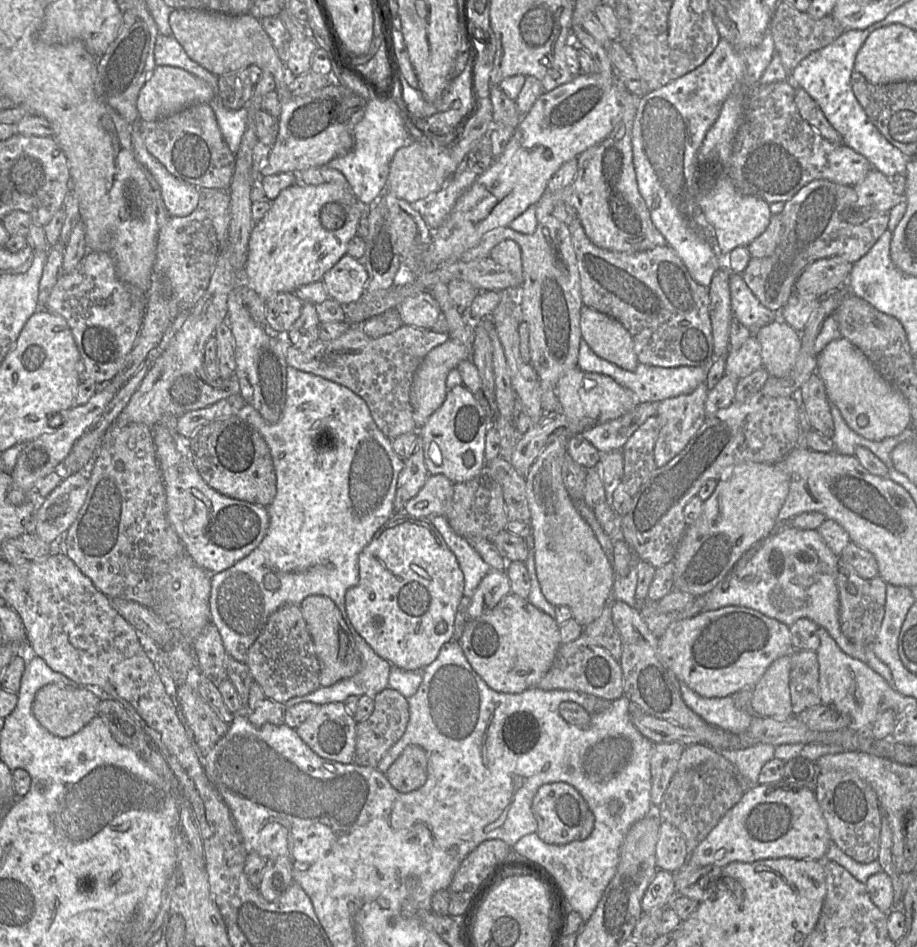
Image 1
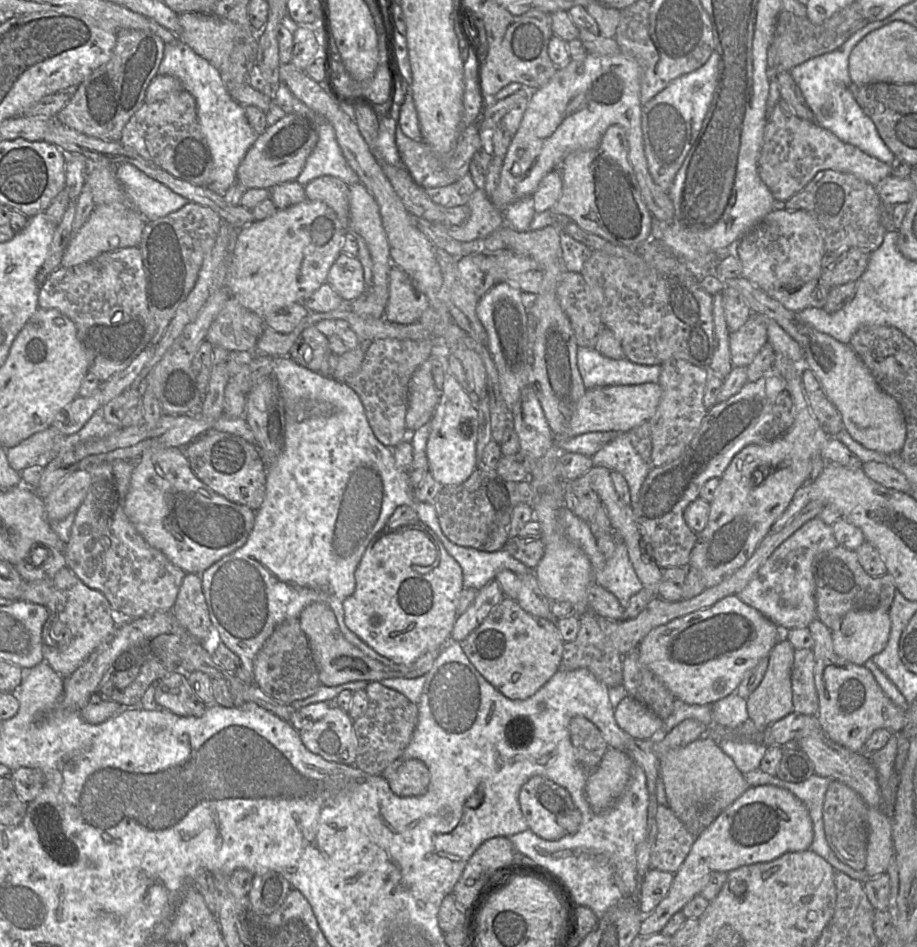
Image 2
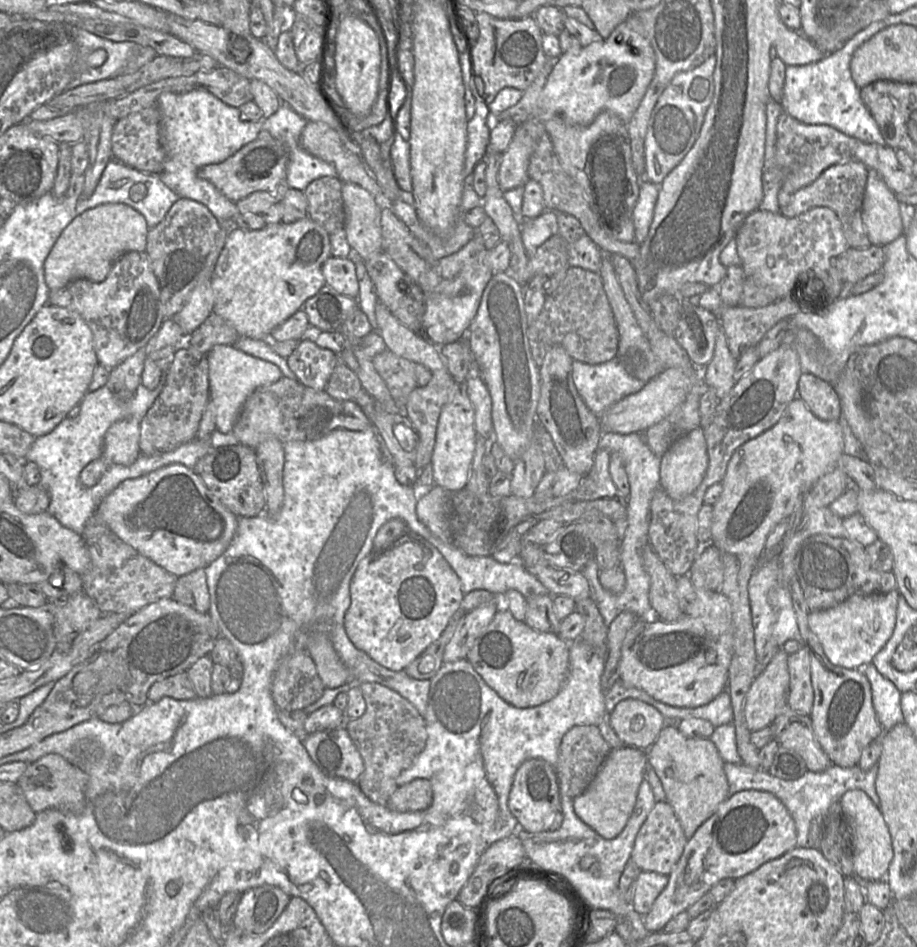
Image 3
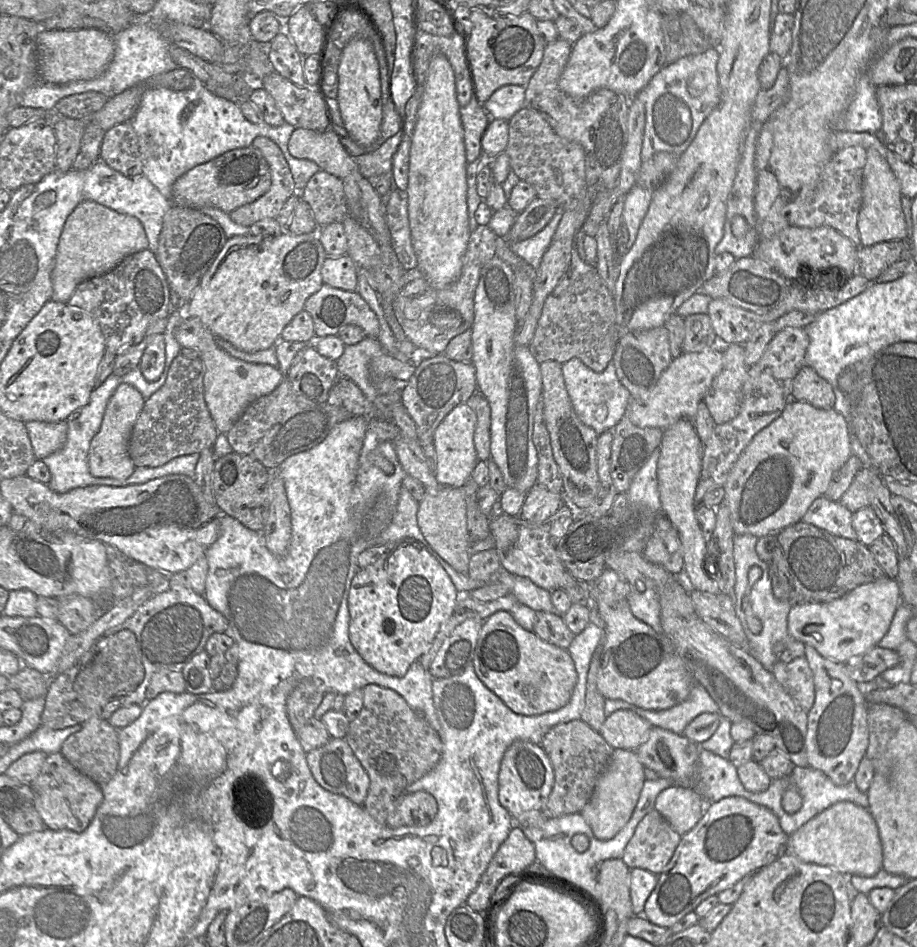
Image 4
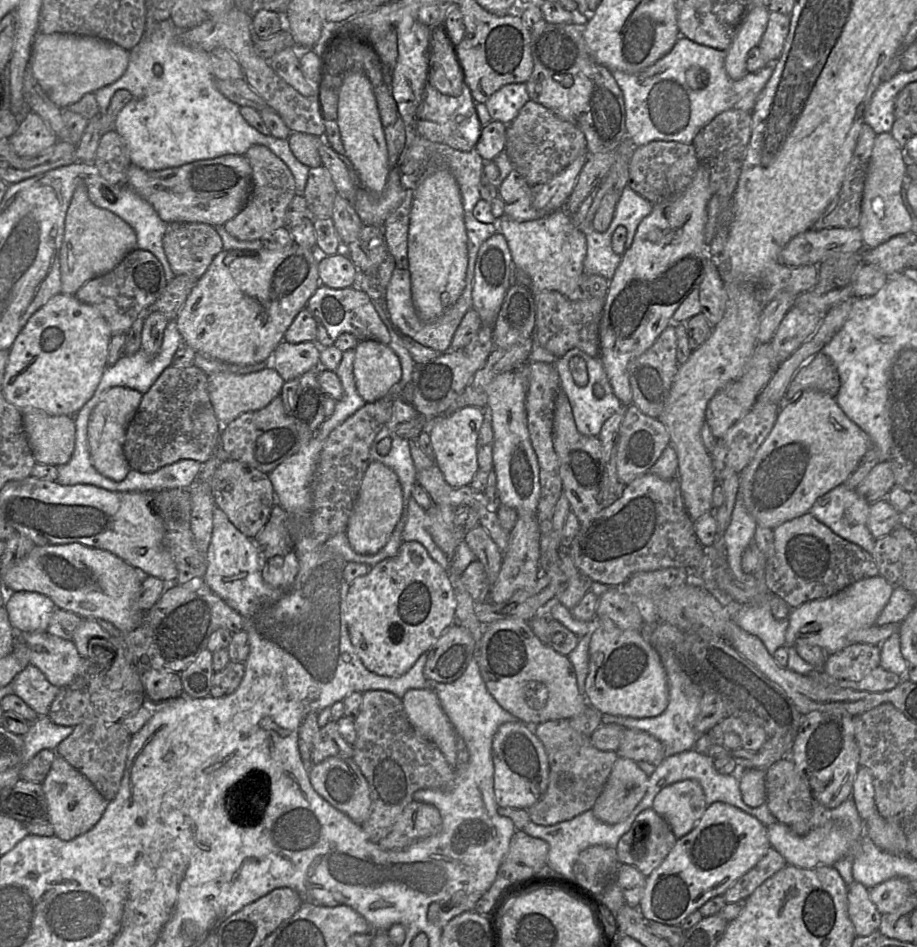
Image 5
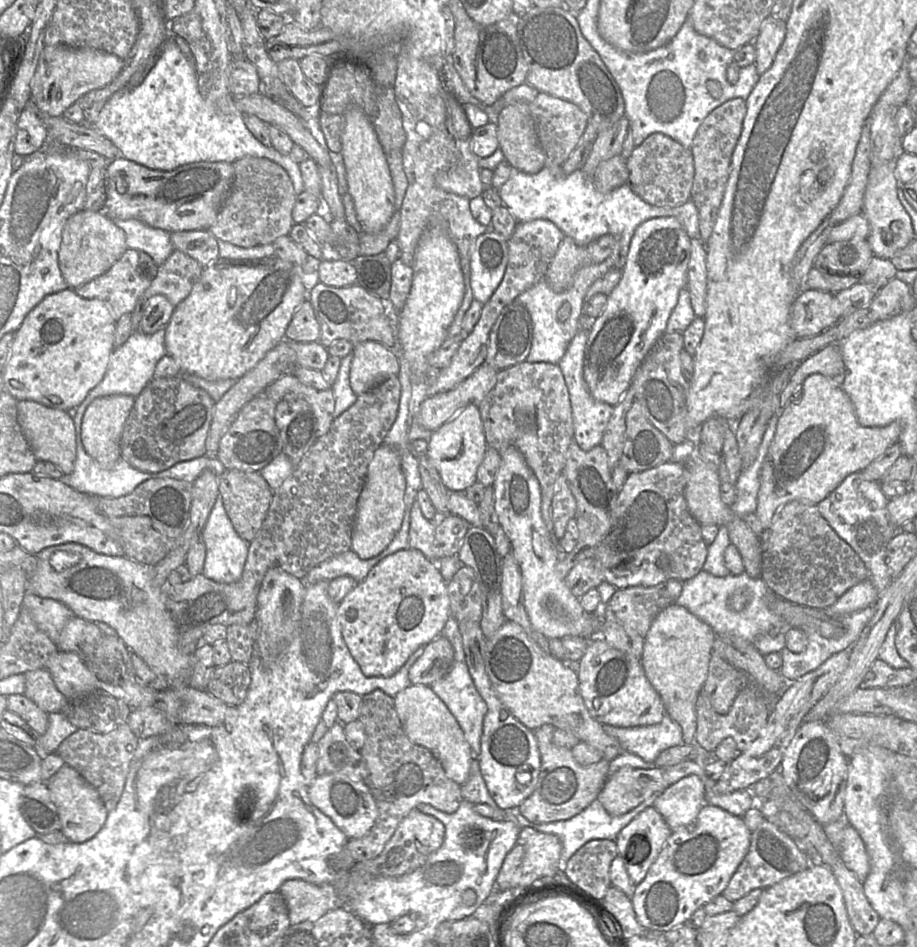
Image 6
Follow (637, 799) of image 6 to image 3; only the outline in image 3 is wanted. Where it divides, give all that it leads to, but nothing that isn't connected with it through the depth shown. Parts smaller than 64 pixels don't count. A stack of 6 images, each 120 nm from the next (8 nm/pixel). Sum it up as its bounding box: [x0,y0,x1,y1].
[573,746,647,839]

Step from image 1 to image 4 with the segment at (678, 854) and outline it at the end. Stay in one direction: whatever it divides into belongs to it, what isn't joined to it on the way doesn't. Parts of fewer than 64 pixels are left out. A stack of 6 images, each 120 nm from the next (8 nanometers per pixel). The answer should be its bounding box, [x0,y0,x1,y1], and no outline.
[621,809,682,875]

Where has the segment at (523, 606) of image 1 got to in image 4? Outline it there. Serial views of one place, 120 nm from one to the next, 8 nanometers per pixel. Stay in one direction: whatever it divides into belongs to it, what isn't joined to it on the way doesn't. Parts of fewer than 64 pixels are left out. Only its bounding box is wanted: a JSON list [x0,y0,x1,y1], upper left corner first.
[472,611,577,716]

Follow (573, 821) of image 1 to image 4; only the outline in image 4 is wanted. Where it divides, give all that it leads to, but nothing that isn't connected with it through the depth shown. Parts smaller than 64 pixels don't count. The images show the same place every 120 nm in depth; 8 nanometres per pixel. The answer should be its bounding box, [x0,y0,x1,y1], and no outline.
[498,741,554,824]

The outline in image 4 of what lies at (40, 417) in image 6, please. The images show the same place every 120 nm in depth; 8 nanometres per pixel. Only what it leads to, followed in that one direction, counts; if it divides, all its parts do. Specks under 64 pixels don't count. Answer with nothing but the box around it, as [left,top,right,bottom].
[25,421,68,460]

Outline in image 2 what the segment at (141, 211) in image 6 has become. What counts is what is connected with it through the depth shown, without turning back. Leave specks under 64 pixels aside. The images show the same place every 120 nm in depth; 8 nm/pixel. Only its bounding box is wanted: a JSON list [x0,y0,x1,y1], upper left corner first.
[236,114,318,189]

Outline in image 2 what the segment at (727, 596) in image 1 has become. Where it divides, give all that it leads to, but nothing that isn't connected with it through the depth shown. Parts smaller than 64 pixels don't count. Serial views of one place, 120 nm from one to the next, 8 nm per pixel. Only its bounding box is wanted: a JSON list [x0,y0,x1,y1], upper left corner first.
[737,517,838,631]

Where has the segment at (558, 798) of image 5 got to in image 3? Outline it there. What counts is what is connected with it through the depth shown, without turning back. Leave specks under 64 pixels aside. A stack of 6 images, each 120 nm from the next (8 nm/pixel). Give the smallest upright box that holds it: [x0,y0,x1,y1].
[555,725,610,799]

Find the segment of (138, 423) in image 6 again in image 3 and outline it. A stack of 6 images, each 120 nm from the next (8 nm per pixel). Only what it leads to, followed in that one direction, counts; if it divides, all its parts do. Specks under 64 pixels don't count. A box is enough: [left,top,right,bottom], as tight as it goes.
[139,344,209,456]

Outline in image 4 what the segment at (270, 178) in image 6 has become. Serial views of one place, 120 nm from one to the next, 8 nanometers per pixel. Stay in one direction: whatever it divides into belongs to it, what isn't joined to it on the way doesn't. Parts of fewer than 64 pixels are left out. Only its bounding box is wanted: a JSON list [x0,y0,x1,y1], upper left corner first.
[229,137,295,227]

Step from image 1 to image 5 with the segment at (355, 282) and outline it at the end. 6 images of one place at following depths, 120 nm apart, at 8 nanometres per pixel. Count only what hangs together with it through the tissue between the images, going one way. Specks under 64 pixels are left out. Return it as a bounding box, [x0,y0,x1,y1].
[318,253,357,289]

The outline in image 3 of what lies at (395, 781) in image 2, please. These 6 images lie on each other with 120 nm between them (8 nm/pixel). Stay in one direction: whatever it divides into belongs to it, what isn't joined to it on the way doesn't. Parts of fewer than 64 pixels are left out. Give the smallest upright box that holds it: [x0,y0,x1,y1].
[387,778,433,813]

